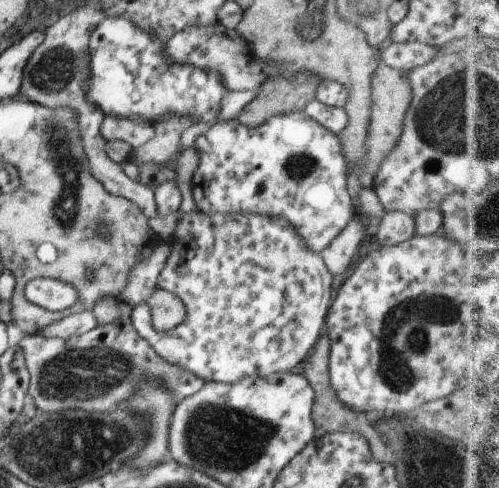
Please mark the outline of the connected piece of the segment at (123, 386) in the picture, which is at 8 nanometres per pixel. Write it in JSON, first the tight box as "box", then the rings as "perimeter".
{"box":[17,241,206,413],"perimeter":[[[163,241],[157,255],[145,258],[131,268],[125,282],[127,286],[121,290],[121,298],[116,299],[119,308],[117,322],[98,326],[86,334],[67,339],[28,333],[17,343],[24,352],[30,374],[28,393],[35,400],[38,410],[48,413],[73,409],[90,413],[125,410],[126,400],[132,397],[134,386],[149,375],[163,379],[177,401],[201,390],[206,383],[201,377],[196,377],[181,365],[161,358],[133,328],[133,308],[145,303],[155,292],[159,272],[165,268],[173,246],[174,242]]]}

